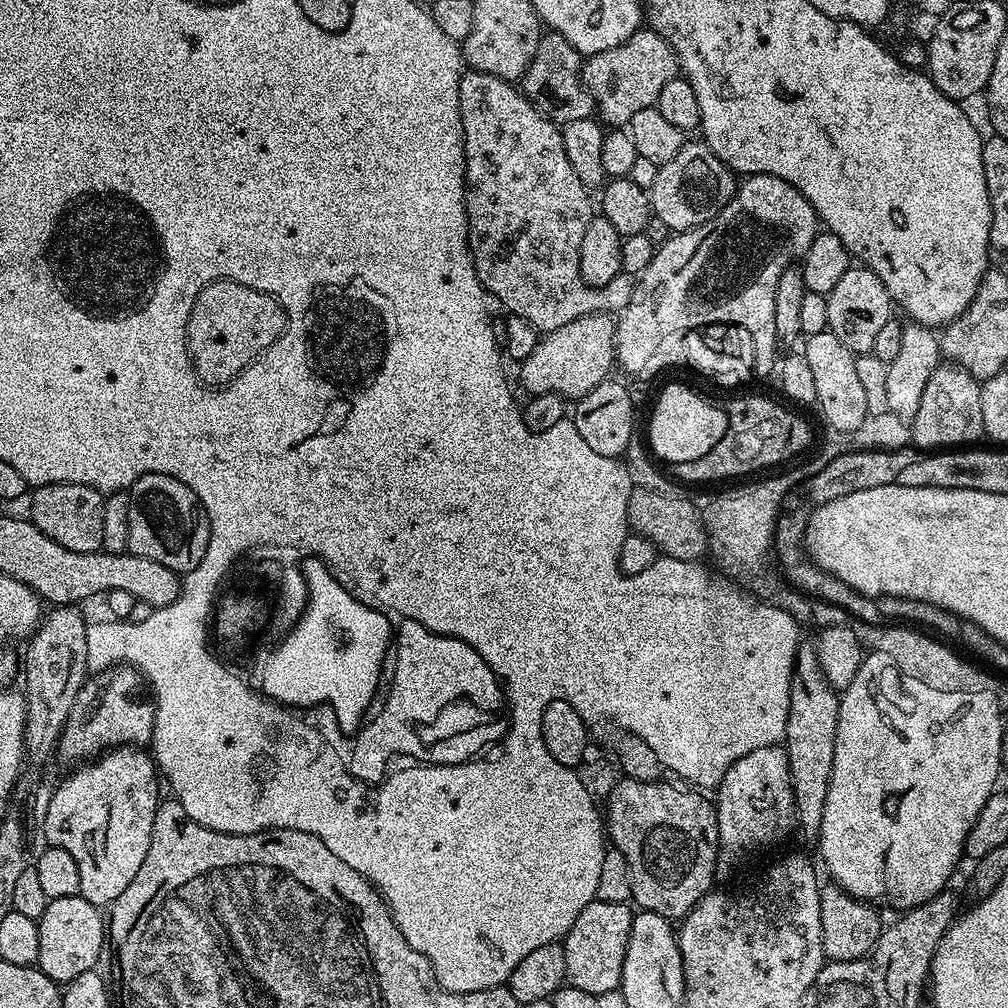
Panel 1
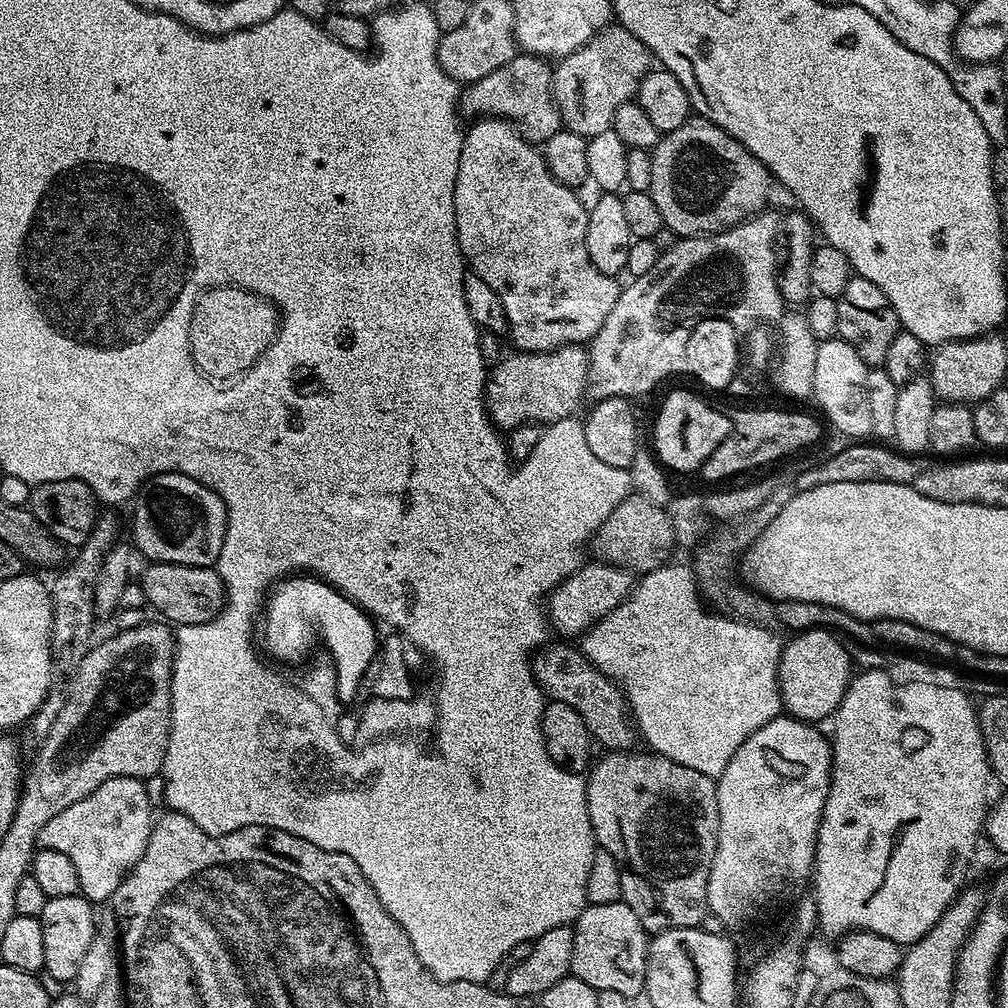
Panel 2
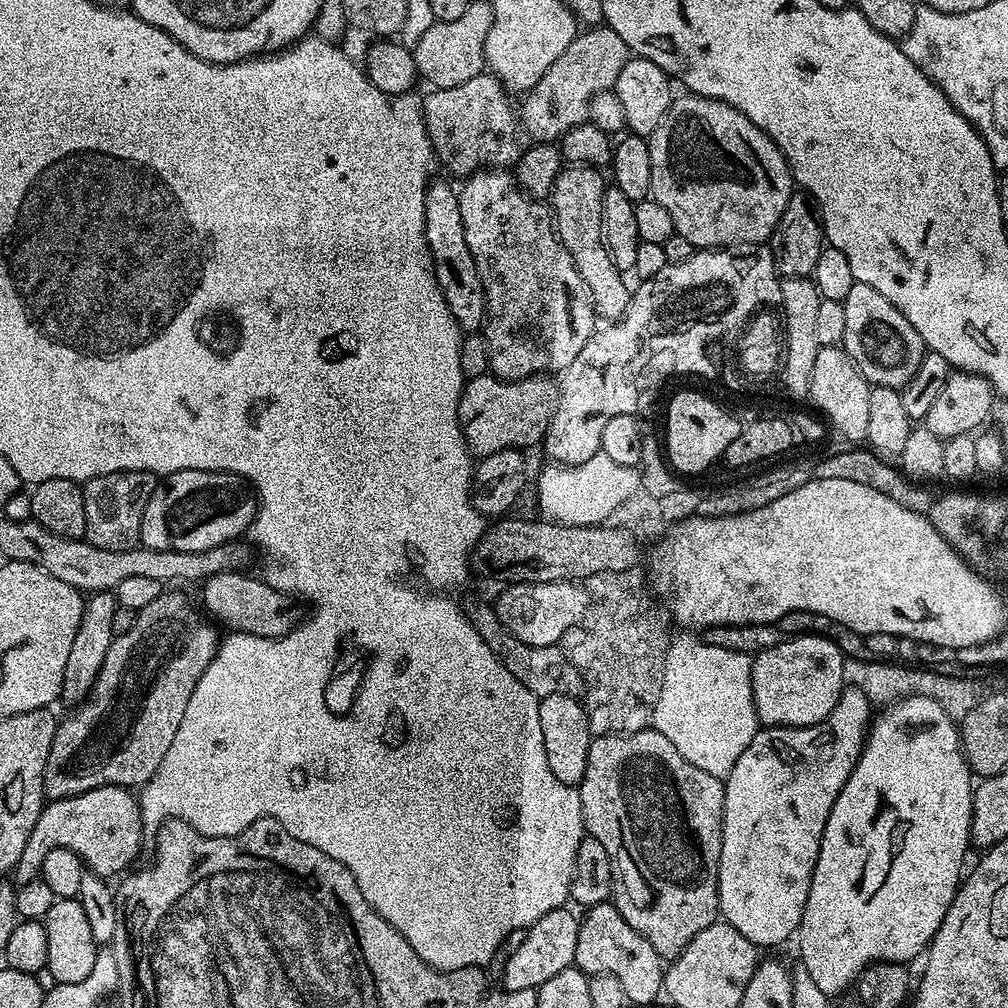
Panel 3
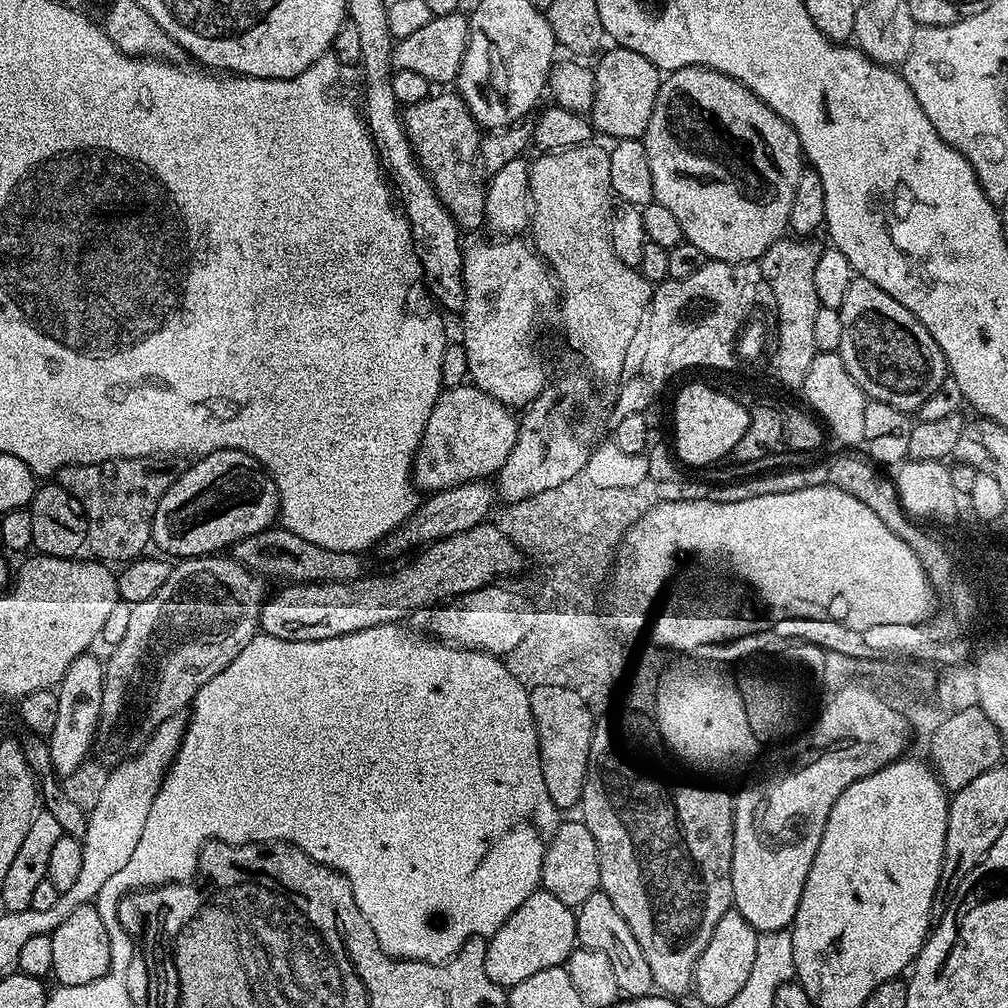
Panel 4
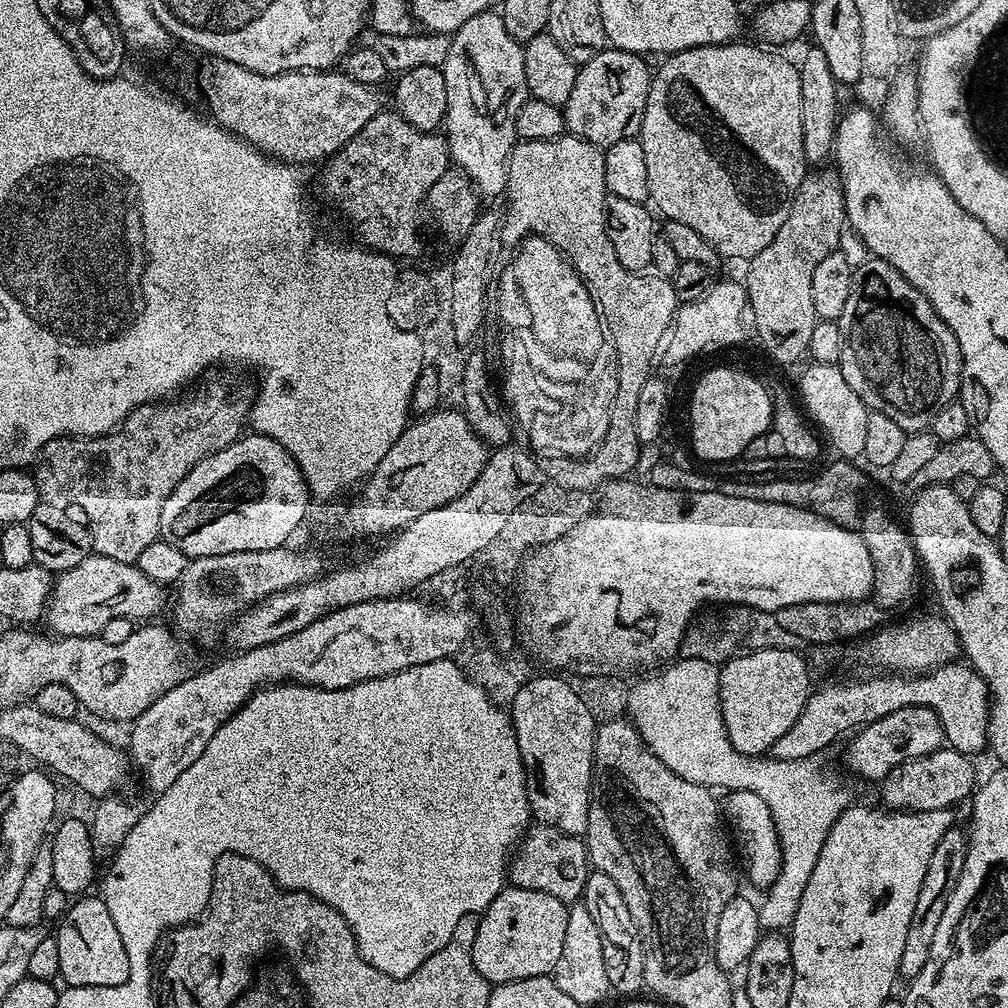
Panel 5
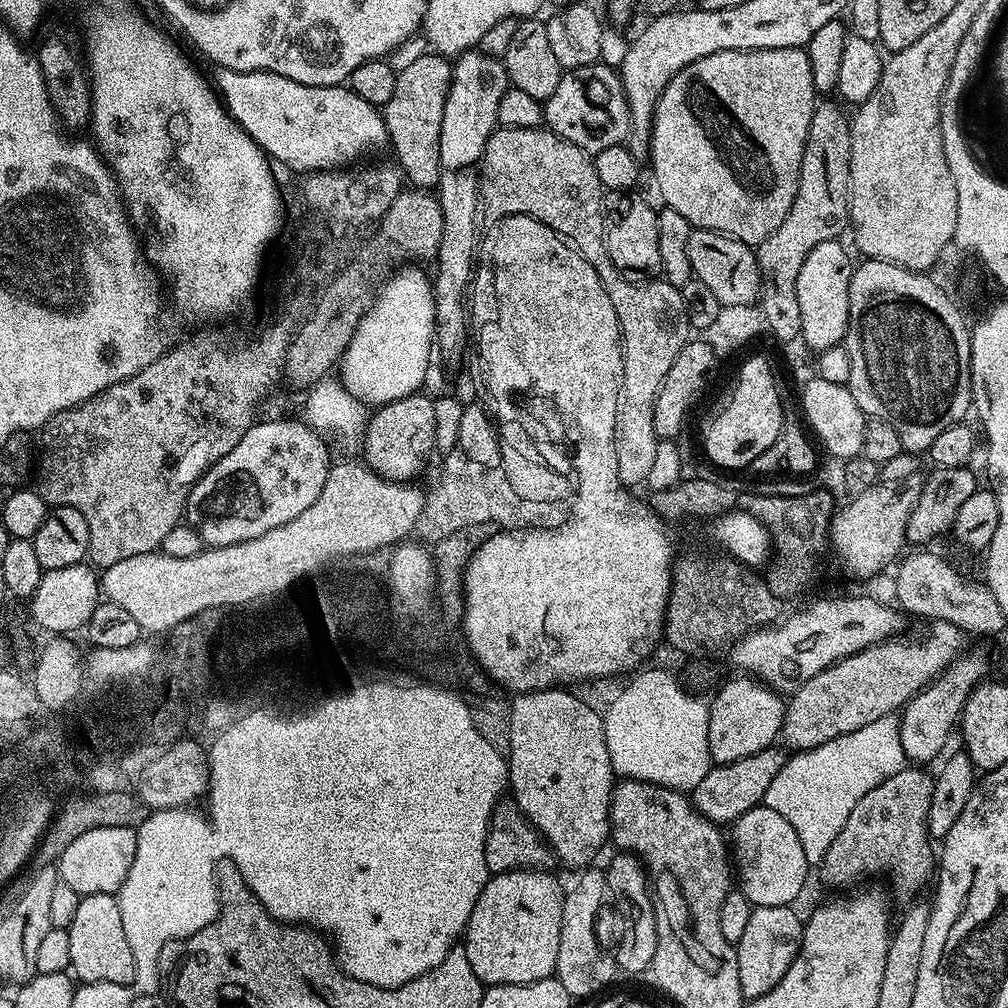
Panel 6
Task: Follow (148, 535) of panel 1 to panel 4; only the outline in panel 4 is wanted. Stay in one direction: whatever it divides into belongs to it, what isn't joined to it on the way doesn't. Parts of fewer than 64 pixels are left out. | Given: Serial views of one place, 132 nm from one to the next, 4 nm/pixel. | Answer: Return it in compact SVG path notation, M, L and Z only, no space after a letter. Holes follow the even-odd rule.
M218 450L189 464L192 465L181 476L173 479L154 514L152 544L160 547L161 553L169 552L164 554L175 558L216 554L231 549L242 538L250 538L250 534L258 534L277 523L280 514L278 490L253 456L242 450Z

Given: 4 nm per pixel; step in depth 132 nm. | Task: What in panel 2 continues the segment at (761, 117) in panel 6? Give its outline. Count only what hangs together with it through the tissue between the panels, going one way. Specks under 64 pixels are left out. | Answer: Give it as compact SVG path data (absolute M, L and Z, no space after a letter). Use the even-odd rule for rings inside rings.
M693 115L678 130L663 133L656 147L651 149L652 173L648 191L654 198L654 206L658 206L658 214L662 214L664 226L674 230L677 237L707 236L714 232L722 232L725 228L733 228L765 207L768 191L774 188L774 177L768 168L742 146L726 130L714 126L714 122L705 120L703 116Z

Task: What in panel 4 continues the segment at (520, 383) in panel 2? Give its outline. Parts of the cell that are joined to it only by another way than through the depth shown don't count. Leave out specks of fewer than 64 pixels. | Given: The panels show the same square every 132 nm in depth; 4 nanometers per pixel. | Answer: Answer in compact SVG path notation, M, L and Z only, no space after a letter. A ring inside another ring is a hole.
M465 382L445 387L436 399L420 449L412 459L412 478L417 489L431 494L471 480L495 477L506 458L510 458L519 430L517 413L490 398L475 384Z

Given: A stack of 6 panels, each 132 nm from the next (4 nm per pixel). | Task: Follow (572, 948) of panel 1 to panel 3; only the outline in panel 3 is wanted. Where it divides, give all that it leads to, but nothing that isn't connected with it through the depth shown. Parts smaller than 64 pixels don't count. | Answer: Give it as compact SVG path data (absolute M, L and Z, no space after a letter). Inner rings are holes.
M615 903L595 904L583 914L585 916L579 917L575 967L590 978L598 974L618 978L618 982L622 982L622 990L626 990L629 1005L652 1004L656 999L661 999L665 961L656 953L654 946L650 946L650 942L646 942L646 938L642 938L642 934L638 934L638 930L634 930L626 918L622 918Z

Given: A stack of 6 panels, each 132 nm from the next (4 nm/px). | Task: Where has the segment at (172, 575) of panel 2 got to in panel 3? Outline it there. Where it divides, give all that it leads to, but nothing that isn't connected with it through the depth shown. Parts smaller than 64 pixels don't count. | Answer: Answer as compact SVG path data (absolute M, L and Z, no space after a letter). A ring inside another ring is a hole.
M243 571L214 574L203 581L204 606L218 621L232 632L252 632L256 636L279 638L287 636L301 623L296 613L293 597L278 592L264 583L263 579L244 576Z

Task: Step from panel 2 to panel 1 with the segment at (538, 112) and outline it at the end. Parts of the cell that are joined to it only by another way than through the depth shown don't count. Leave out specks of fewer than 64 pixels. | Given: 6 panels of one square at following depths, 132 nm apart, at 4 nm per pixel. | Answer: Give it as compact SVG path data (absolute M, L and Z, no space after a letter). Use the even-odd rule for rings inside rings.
M548 30L543 33L538 42L538 50L530 62L530 66L522 77L522 91L537 108L550 111L550 119L557 126L570 122L578 122L578 118L592 116L594 105L592 95L582 79L582 57L579 52L562 38L562 34Z

